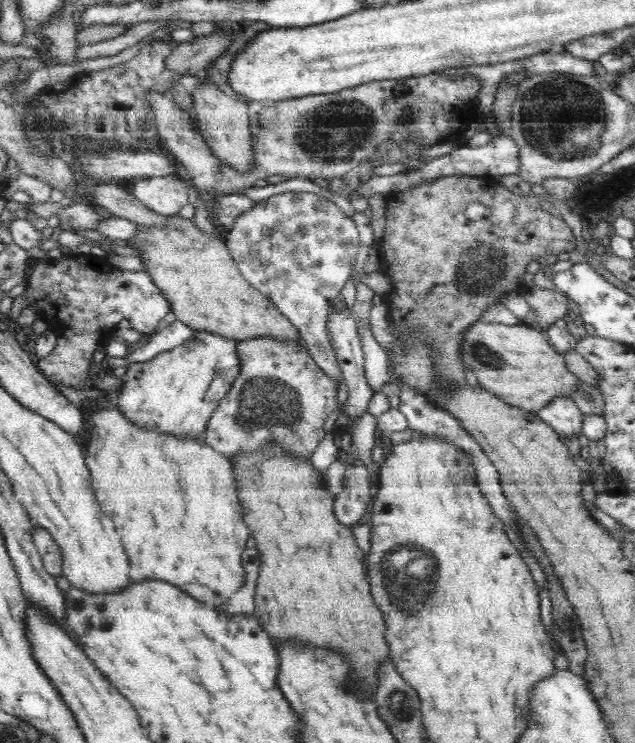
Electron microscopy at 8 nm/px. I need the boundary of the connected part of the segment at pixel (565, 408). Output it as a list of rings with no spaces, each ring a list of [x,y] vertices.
[[[556,398],[546,407],[539,408],[535,414],[550,424],[560,438],[577,438],[578,432],[581,431],[584,414],[571,398]]]

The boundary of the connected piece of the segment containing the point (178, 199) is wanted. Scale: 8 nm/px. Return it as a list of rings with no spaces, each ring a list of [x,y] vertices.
[[[168,175],[136,179],[133,195],[156,213],[177,215],[184,205],[189,204],[186,192],[183,181]]]

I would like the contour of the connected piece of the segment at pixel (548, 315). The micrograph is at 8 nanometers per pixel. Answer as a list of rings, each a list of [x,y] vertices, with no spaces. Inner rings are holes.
[[[532,287],[530,290],[525,290],[524,298],[530,308],[533,310],[532,316],[530,317],[531,324],[539,324],[545,330],[554,326],[554,322],[558,318],[568,312],[568,301],[569,298],[566,294],[556,289],[546,290],[546,288]]]

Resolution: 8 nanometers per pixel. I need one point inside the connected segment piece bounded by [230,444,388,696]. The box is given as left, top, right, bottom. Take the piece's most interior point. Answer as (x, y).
(312, 583)

